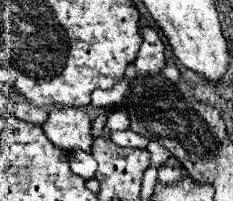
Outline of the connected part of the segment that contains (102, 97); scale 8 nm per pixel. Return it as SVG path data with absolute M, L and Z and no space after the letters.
M123 78L115 88L111 90L95 90L91 94L91 104L93 106L115 106L119 104L123 98L127 98L127 92L129 92L129 84L131 80Z

